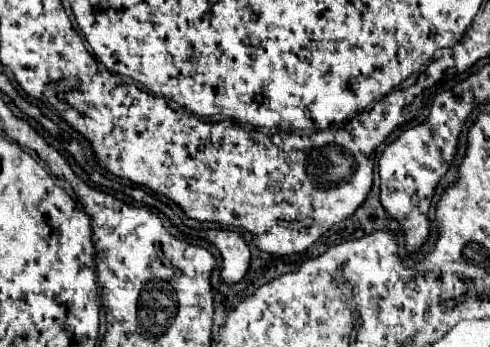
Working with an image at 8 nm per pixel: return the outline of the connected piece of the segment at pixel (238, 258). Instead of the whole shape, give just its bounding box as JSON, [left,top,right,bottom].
[206,230,250,284]

